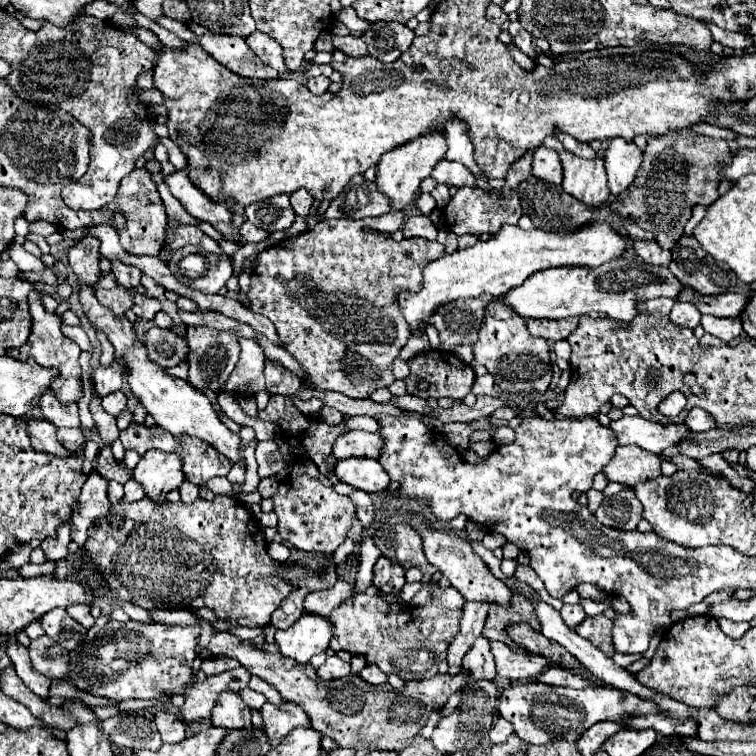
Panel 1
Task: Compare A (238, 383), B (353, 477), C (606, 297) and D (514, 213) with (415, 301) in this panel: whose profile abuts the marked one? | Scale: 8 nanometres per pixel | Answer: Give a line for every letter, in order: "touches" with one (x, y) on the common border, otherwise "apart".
A: apart
B: apart
C: touches (559, 266)
D: touches (501, 227)

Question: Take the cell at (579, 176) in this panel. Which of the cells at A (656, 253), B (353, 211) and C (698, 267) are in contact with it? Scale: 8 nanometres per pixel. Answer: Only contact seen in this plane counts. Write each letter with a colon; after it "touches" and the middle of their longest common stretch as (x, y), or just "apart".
A: apart
B: apart
C: apart

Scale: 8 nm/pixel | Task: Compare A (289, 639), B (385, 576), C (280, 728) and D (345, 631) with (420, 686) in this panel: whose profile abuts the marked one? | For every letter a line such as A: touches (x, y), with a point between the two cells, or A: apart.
A: touches (289, 657)
B: apart
C: touches (301, 709)
D: touches (421, 678)

